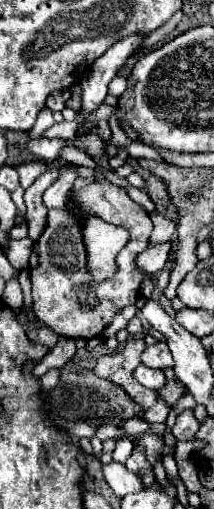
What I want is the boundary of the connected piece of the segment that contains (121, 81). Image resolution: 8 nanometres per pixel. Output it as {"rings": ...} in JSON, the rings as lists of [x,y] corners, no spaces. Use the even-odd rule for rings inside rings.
{"rings":[[[116,76],[110,86],[108,86],[108,92],[114,94],[114,96],[122,96],[126,92],[126,86],[128,86],[128,78],[126,76]]]}

